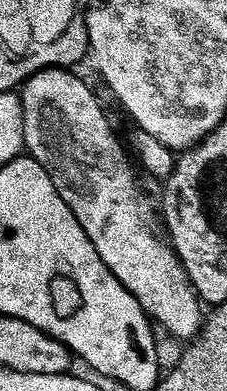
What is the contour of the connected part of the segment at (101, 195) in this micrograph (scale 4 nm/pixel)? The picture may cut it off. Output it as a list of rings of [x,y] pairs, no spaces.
[[[56,67],[54,69],[39,69],[31,77],[23,82],[18,90],[19,106],[23,112],[23,148],[29,154],[30,160],[41,163],[41,167],[45,167],[45,171],[49,175],[49,179],[53,183],[53,187],[57,191],[57,195],[61,195],[61,199],[65,199],[65,203],[69,207],[69,211],[73,211],[73,219],[77,219],[77,223],[81,223],[81,231],[85,231],[85,235],[89,235],[89,243],[93,243],[93,247],[97,247],[97,255],[101,255],[101,263],[105,263],[105,267],[109,267],[109,271],[113,271],[113,275],[123,284],[125,291],[129,291],[137,299],[137,303],[141,303],[143,310],[147,312],[147,316],[160,330],[164,329],[167,333],[172,333],[175,337],[184,337],[190,339],[199,331],[200,325],[203,324],[205,316],[204,310],[201,308],[201,302],[195,293],[195,289],[191,285],[191,280],[187,277],[182,265],[179,263],[179,256],[164,241],[164,238],[155,234],[155,227],[151,223],[151,209],[147,206],[142,195],[139,194],[139,185],[135,182],[135,177],[131,171],[131,165],[127,162],[127,157],[123,154],[123,149],[119,146],[119,141],[115,138],[115,133],[111,130],[111,125],[107,122],[107,117],[103,114],[103,107],[95,98],[95,93],[78,77],[77,74],[71,73],[70,68]]]

